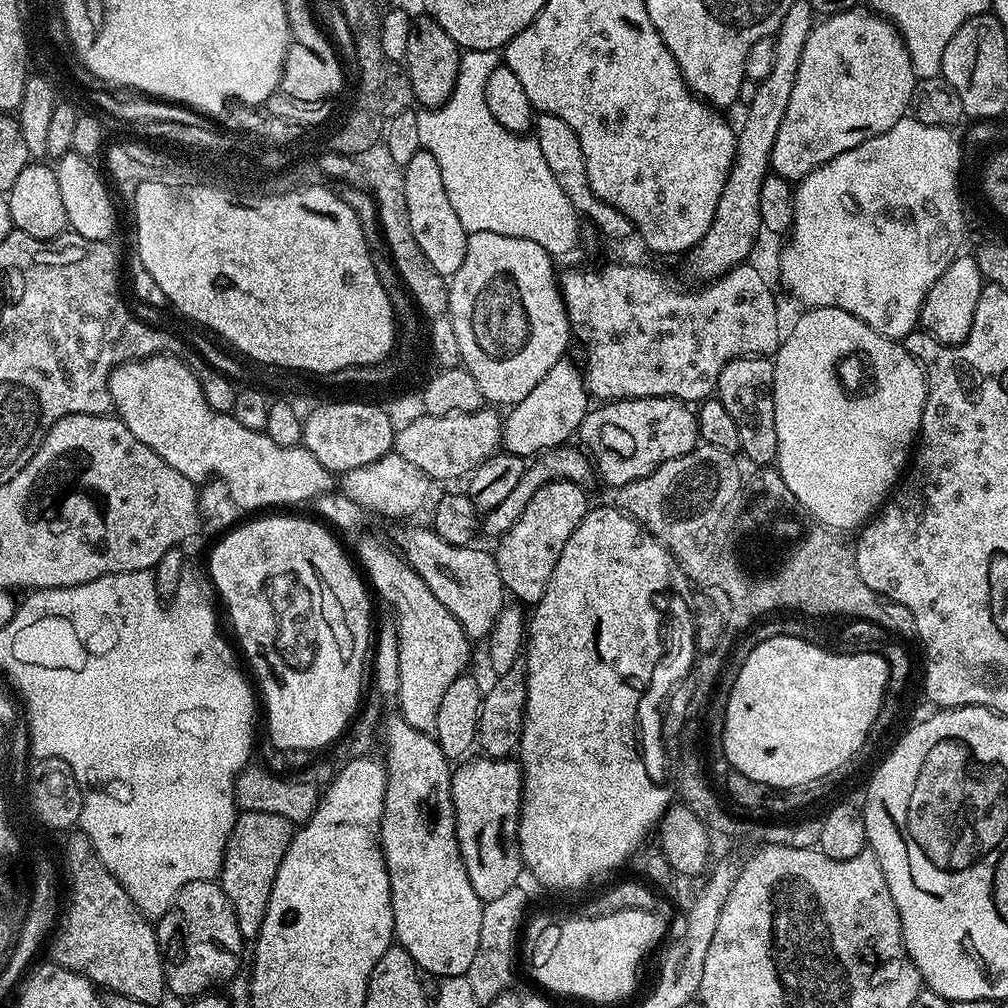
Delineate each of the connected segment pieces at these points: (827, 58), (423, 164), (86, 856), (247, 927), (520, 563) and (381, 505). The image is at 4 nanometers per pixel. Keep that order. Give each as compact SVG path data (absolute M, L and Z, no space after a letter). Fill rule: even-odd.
M853 6L845 12L833 12L825 15L821 22L813 23L810 30L810 38L806 40L806 47L802 50L802 62L798 64L798 78L794 82L794 91L790 94L790 106L786 110L786 118L782 118L782 126L778 126L778 138L774 138L774 150L772 151L771 171L775 175L793 182L799 182L805 176L809 176L818 166L830 162L830 158L838 158L838 154L846 154L846 150L854 150L862 142L890 130L894 122L905 119L906 113L912 107L912 95L918 81L916 71L912 65L910 54L906 50L906 42L900 37L900 31L892 25L891 20L885 20L875 11L863 12L859 6Z
M426 151L415 152L408 164L403 165L406 192L406 208L410 210L410 230L414 230L414 242L418 242L418 250L426 256L432 269L445 278L451 278L462 266L462 258L466 258L469 232L458 222L458 214L454 214L454 206L450 206L450 198L446 198L446 185L442 182L442 170L438 170L438 162L434 154Z
M79 830L69 836L72 837L64 844L64 864L68 867L68 884L72 887L72 905L68 913L63 913L62 923L55 933L51 959L63 968L82 974L101 989L156 1006L166 996L166 985L164 957L160 954L155 927L149 917L134 906L118 878L102 866L90 838Z
M240 812L232 827L232 833L228 835L218 883L226 898L230 898L238 922L238 930L243 934L245 941L255 941L257 934L262 930L262 918L270 902L270 890L274 886L278 866L282 866L282 858L292 841L293 831L292 821L282 818L277 812Z
M552 480L542 486L526 502L518 522L510 526L505 536L499 537L497 548L494 548L496 565L509 597L517 596L527 606L535 606L546 594L546 582L550 582L550 574L554 566L558 566L558 554L562 554L562 546L570 542L570 534L582 522L588 513L590 501L583 487L569 480Z
M389 454L364 466L343 473L338 480L339 491L350 497L360 508L380 516L412 516L428 496L430 477L406 458Z

